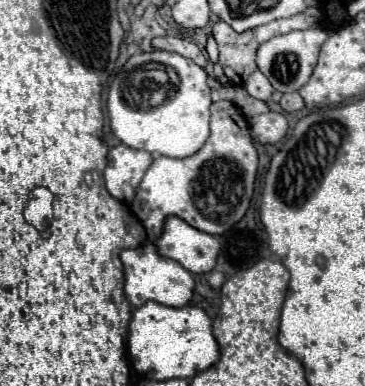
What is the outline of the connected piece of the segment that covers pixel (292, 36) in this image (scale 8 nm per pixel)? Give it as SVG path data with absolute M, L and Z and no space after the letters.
M316 27L316 29L304 29L304 31L290 31L290 33L272 37L270 41L266 41L258 49L256 65L268 77L268 81L272 83L272 87L276 91L280 91L280 93L298 91L310 79L310 75L314 71L314 65L318 61L320 47L322 47L322 43L326 39L328 39L328 31L320 29L320 27Z

